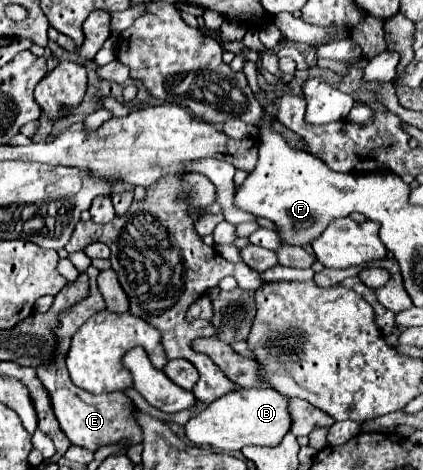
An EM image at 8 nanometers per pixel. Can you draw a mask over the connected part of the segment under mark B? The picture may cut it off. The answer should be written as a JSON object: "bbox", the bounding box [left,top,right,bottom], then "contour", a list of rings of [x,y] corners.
{"bbox":[186,388,290,452],"contour":[[[248,388],[248,390],[234,390],[202,412],[192,416],[186,424],[186,436],[196,446],[212,446],[226,452],[242,450],[244,446],[274,446],[280,444],[282,436],[290,432],[290,412],[288,412],[288,398],[278,394],[272,388]]]}

